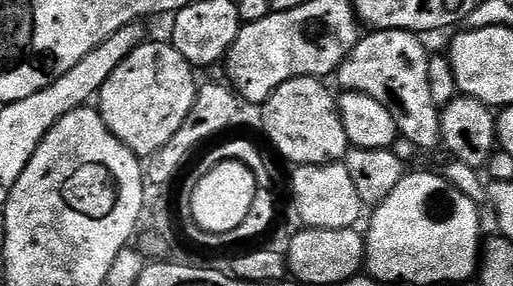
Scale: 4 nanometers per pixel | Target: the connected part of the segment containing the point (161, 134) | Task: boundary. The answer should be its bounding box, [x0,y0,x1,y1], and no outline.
[96,42,200,158]

